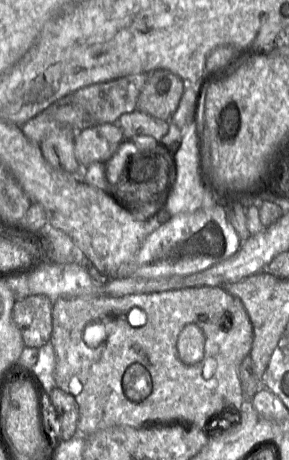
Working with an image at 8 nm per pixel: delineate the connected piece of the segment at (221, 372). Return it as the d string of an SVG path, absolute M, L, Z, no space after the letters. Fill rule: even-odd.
M201 286L201 287L192 287L192 288L185 288L185 289L179 289L179 290L169 290L169 291L163 291L163 292L157 292L157 293L144 293L144 294L132 294L132 295L126 295L126 296L121 296L121 297L108 297L108 296L96 296L96 297L60 297L56 300L53 301L52 304L53 311L52 311L52 316L53 316L53 330L51 333L50 337L50 342L53 345L55 356L56 356L56 366L54 370L54 379L56 382L56 387L60 388L61 390L71 394L79 407L79 421L78 421L78 432L82 436L89 436L97 431L114 427L114 426L130 426L134 428L140 428L140 427L145 427L145 424L147 423L149 426L152 426L154 423L158 424L168 424L169 422L175 422L175 423L170 423L170 424L182 424L185 423L187 424L188 427L194 427L194 428L200 428L201 430L204 430L208 432L208 422L209 422L209 427L212 424L215 425L217 428L220 427L220 417L223 415L223 413L227 410L232 410L234 413L232 415L238 415L237 411L241 408L241 406L246 403L246 400L243 394L243 388L242 388L242 383L241 379L239 377L239 367L243 359L248 356L251 352L252 345L253 345L253 339L254 339L254 332L253 332L253 326L250 321L249 315L243 305L243 303L230 293L228 293L225 289L222 287L212 287L212 286ZM187 324L196 324L201 328L201 330L204 333L205 336L205 353L204 353L204 358L201 362L195 365L186 365L184 364L180 358L179 358L179 353L177 350L177 341L180 332L182 329L187 325Z

